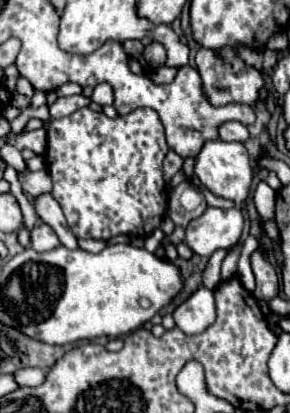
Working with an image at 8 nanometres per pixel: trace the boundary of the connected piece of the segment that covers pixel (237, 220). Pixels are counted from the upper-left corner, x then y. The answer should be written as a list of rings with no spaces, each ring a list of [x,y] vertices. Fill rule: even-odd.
[[[207,208],[185,228],[185,244],[199,256],[211,256],[219,248],[229,248],[241,238],[243,214],[239,208]]]

